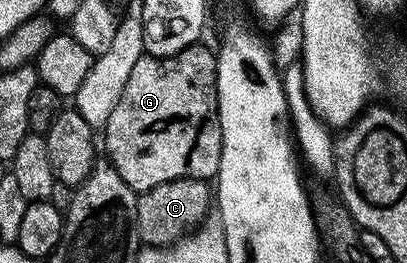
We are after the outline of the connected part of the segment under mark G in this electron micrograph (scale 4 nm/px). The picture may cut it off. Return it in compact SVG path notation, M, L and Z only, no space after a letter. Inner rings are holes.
M194 43L188 45L183 51L179 51L170 57L150 57L142 56L135 67L131 70L131 75L127 78L127 85L123 87L123 93L119 96L119 103L111 112L111 119L107 119L103 130L105 136L105 149L103 145L103 153L107 156L108 164L112 165L115 171L119 171L119 175L123 179L123 183L127 183L127 187L131 187L134 193L140 195L146 193L151 187L159 187L159 183L167 183L175 179L183 179L190 177L191 179L199 179L200 181L209 181L216 178L219 171L219 163L221 162L221 148L223 147L223 135L221 134L221 120L219 119L219 103L217 102L217 55L216 52L202 43Z

